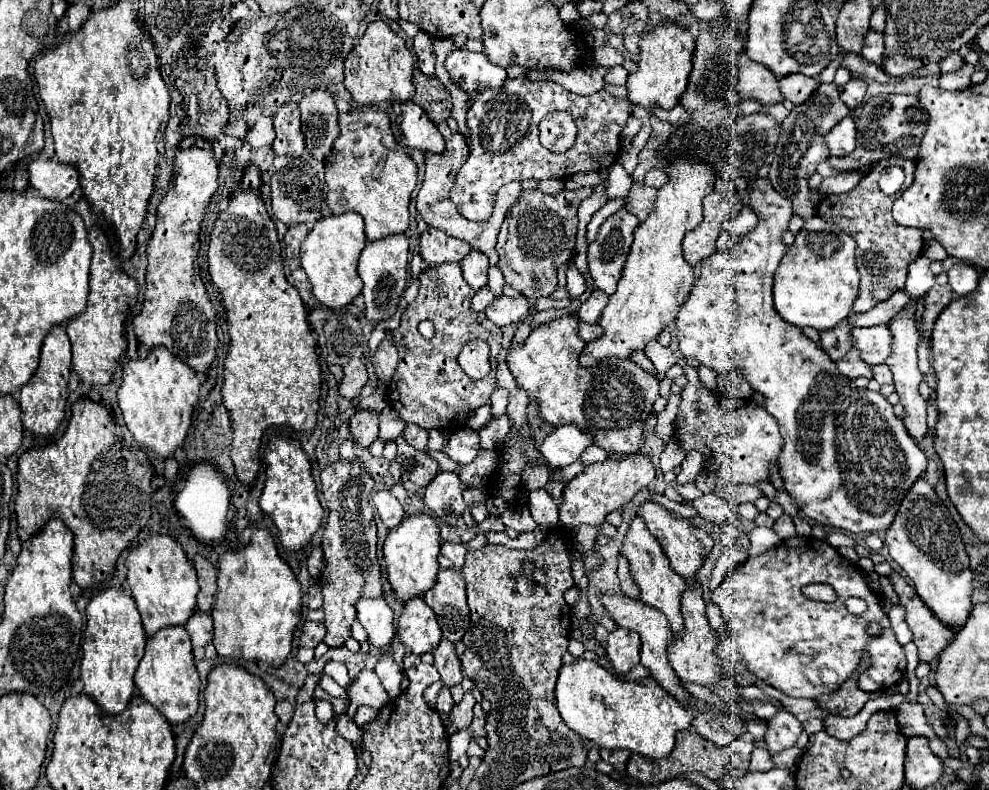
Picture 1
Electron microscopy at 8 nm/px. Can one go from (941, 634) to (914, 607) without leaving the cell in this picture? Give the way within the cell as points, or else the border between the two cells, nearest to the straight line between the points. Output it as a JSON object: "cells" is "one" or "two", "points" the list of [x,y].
{"cells":"one","points":[[928,621]]}

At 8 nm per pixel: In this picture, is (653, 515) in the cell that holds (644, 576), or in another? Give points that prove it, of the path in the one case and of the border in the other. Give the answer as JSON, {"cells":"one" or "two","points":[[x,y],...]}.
{"cells":"two","points":[[637,514],[643,518],[647,529],[655,536],[659,545],[663,548],[663,553],[667,556],[671,569],[677,575],[684,577],[689,585]]}

